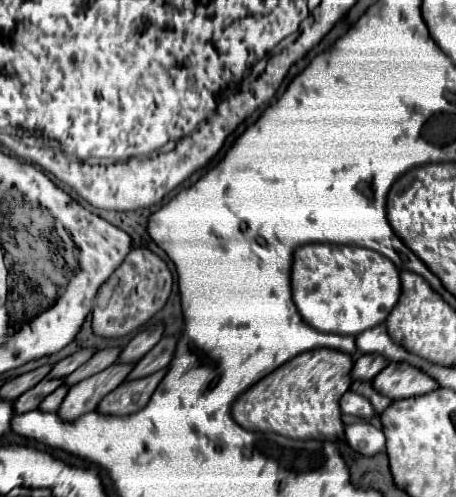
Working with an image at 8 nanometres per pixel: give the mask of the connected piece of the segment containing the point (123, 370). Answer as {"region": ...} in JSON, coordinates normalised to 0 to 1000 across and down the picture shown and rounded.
{"region":[[[246,732],[232,744],[158,777],[127,821],[127,837],[140,849],[162,849],[184,833],[206,829],[215,821],[215,809],[272,769],[289,736],[294,732]]]}

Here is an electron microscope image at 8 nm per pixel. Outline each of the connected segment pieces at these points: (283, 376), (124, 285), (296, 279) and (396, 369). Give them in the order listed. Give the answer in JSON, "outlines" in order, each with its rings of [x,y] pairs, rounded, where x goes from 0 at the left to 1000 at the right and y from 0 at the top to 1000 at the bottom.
{"outlines":[[[[741,704],[662,708],[526,793],[509,813],[509,841],[539,865],[596,865],[649,885],[750,885],[754,853],[741,805],[772,773],[772,736],[776,720]]],[[[325,499],[289,503],[263,539],[219,575],[206,600],[202,664],[224,680],[268,680],[316,656],[342,628],[351,628],[377,588],[377,551],[368,535]]],[[[671,491],[649,499],[636,575],[662,644],[702,668],[781,676],[794,664],[838,652],[877,600],[877,547],[829,507],[737,495]]],[[[855,728],[820,765],[816,777],[851,797],[855,805],[873,801],[904,801],[904,797],[925,797],[939,793],[943,785],[956,785],[961,773],[930,753],[925,744],[890,732],[890,728]]]]}

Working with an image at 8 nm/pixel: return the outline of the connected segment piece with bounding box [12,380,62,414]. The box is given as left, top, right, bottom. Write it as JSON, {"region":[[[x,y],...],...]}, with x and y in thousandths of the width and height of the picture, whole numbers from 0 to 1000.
{"region":[[[92,765],[83,769],[75,781],[66,781],[57,793],[48,793],[26,817],[31,817],[31,833],[53,833],[66,825],[79,825],[88,817],[88,809],[114,793],[127,777],[136,773],[136,765]]]}

